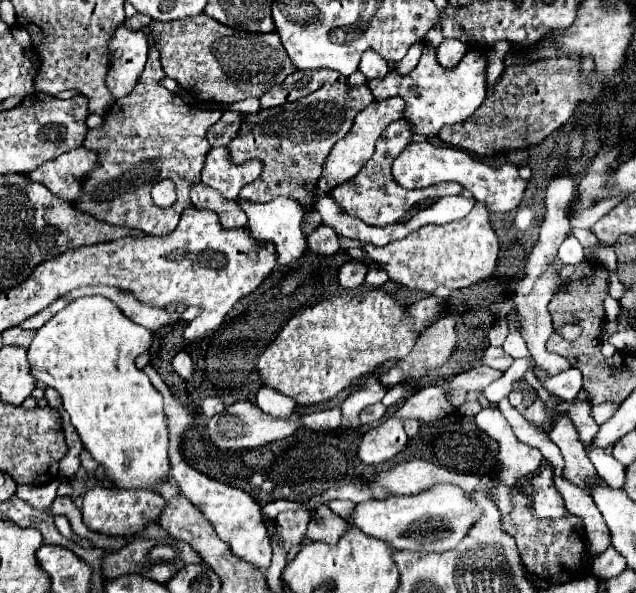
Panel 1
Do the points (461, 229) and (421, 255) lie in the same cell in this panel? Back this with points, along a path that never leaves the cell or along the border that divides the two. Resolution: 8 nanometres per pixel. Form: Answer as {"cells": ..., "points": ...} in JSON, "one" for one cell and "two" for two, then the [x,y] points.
{"cells":"one","points":[[432,244],[419,252]]}

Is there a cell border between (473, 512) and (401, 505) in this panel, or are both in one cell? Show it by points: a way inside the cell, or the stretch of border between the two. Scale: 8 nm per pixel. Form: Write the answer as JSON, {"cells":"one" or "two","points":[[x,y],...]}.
{"cells":"one","points":[[415,505]]}

